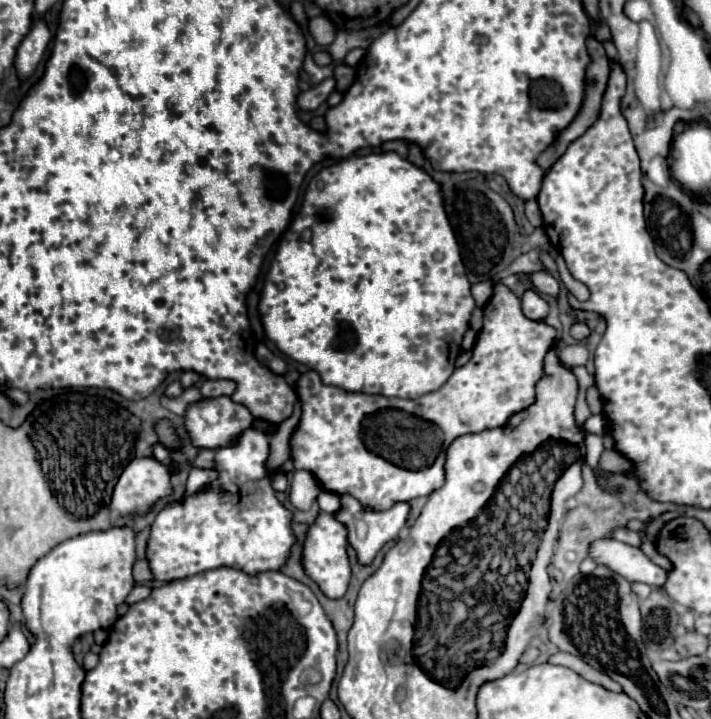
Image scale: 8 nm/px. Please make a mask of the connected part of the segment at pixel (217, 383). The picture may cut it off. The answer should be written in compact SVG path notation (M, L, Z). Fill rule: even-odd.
M207 379L201 385L201 397L203 399L233 395L233 391L235 391L235 381L229 381L229 379Z

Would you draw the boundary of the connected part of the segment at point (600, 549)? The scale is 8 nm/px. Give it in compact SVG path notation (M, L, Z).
M615 539L593 541L589 545L589 557L597 565L619 573L629 583L647 583L653 587L661 587L667 577L667 571L647 559L639 547Z

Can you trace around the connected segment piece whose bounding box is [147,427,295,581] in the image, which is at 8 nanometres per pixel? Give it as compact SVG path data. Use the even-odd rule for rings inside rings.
M245 429L243 433L239 433L235 445L227 445L227 447L219 447L217 449L217 455L215 455L215 467L219 469L219 479L211 483L211 491L201 491L201 493L195 493L189 497L189 501L185 505L181 503L171 503L167 505L157 517L155 517L155 523L151 525L151 537L149 537L149 545L147 545L147 559L149 559L149 565L151 565L151 571L155 575L155 579L159 581L173 581L173 579L183 579L183 577L189 577L189 575L195 575L195 573L201 573L201 571L207 571L207 569L215 569L215 567L235 567L235 569L241 569L245 573L261 573L261 571L277 571L281 569L281 565L285 563L287 555L289 555L289 549L293 545L293 535L291 535L291 513L275 499L275 491L271 487L271 477L269 477L269 471L265 467L265 459L269 455L269 437L257 429ZM225 489L227 493L221 495L219 491Z

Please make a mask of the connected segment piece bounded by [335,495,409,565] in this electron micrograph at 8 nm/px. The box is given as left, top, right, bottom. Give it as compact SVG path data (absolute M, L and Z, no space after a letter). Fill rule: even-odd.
M341 495L341 511L335 513L335 517L349 529L349 545L357 551L357 559L359 563L371 563L377 555L377 551L387 543L393 541L397 537L397 533L401 531L401 527L405 525L409 515L409 505L407 503L397 503L393 509L387 511L369 511L367 507L363 507L357 499L353 499L351 495Z

